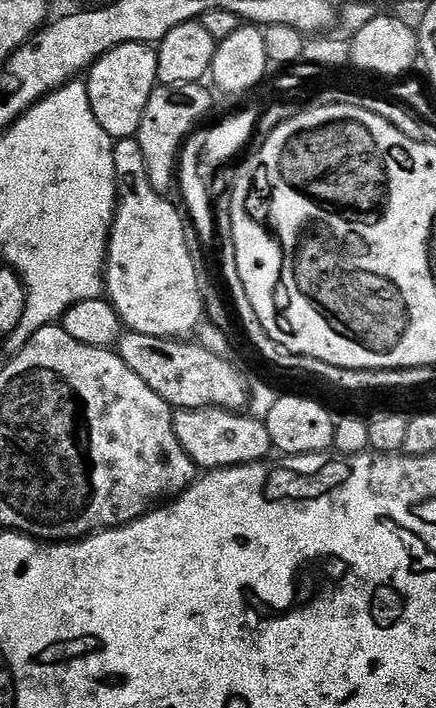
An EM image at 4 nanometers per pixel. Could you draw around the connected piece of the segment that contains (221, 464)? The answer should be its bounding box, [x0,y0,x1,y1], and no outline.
[172,408,273,469]

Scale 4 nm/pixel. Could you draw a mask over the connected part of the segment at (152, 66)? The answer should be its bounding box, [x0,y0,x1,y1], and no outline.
[86,44,158,141]

